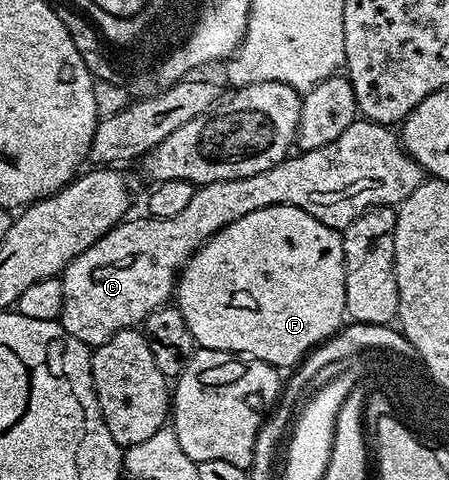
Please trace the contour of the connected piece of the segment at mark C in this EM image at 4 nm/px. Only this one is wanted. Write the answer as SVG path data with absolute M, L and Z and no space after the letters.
M358 117L330 144L291 154L272 169L264 169L264 173L201 184L192 201L188 201L187 207L176 213L176 217L130 217L117 223L62 272L62 327L72 333L76 341L84 341L93 349L117 331L145 324L157 307L167 306L176 288L168 287L170 295L156 299L162 281L158 279L160 271L152 269L158 265L154 263L154 249L166 249L166 233L178 233L178 219L182 219L182 225L186 219L222 219L224 225L218 225L218 230L212 227L214 235L232 221L256 213L256 209L288 205L304 209L324 225L344 229L369 207L402 203L423 183L424 172L422 166L406 154L401 138L390 131L393 130L385 123L371 123L369 119Z

